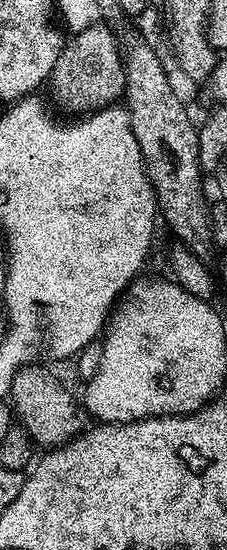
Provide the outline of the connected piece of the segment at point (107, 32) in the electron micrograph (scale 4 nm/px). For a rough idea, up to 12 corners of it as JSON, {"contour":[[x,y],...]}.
{"contour":[[109,23],[63,43],[48,89],[70,114],[111,107],[126,90]]}

